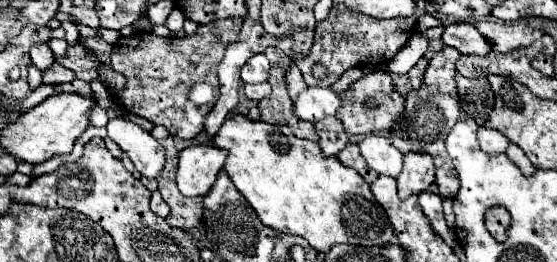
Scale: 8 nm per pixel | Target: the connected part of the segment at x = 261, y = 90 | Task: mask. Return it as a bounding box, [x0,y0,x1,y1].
[244,82,270,100]

